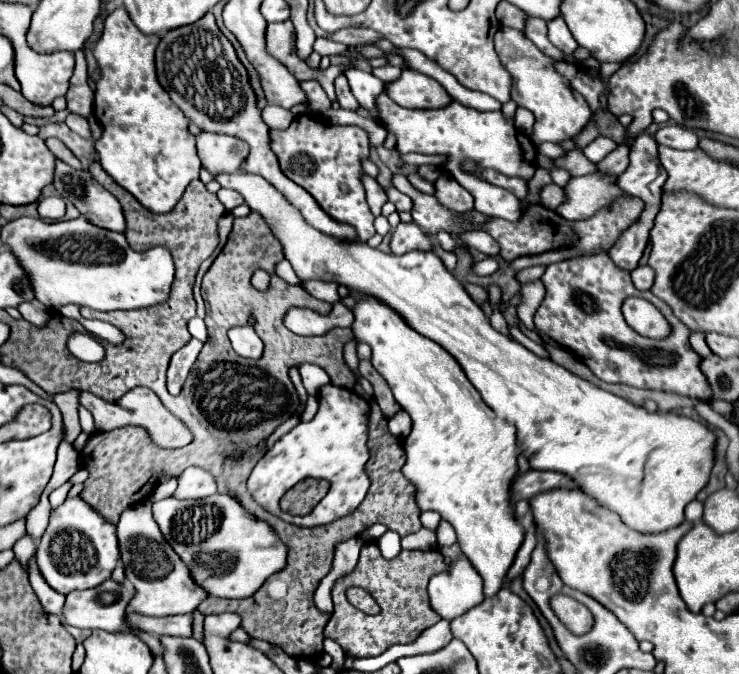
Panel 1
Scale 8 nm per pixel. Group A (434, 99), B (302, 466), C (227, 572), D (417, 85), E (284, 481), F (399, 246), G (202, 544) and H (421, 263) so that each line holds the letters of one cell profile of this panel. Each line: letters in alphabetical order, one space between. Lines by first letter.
A D
B E
C G
F
H

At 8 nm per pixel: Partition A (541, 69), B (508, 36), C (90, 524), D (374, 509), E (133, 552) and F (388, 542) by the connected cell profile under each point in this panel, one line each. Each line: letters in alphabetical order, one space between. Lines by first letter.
A B
C
D
E
F

